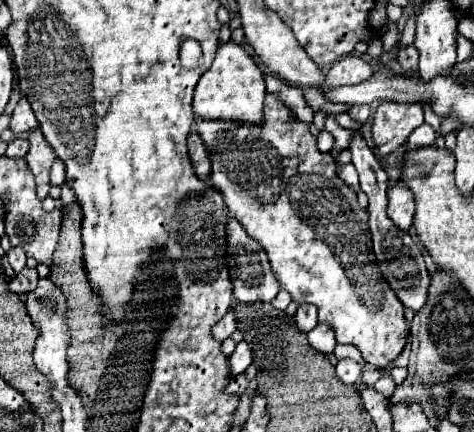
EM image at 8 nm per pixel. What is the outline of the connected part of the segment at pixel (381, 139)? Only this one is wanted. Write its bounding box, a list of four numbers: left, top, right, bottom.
[373,103,423,157]

